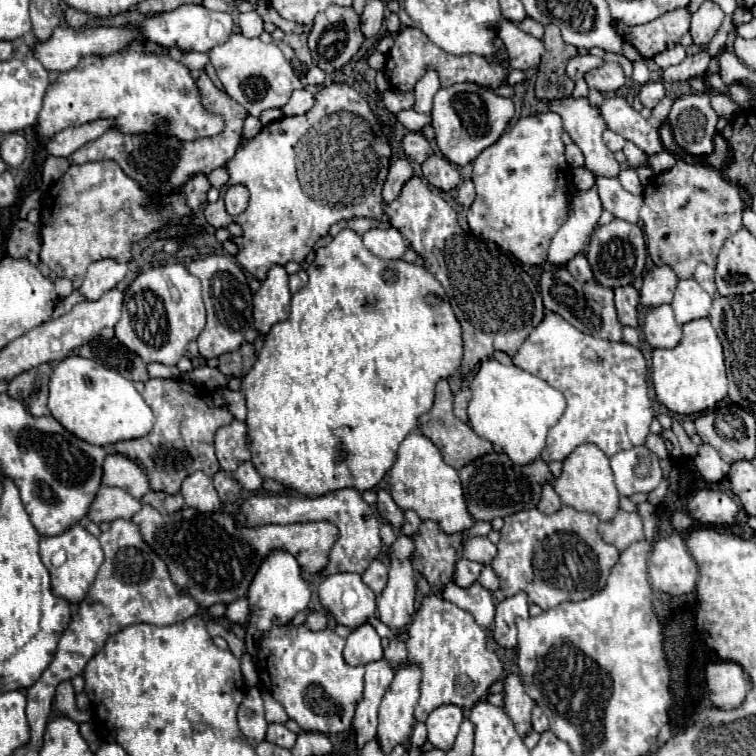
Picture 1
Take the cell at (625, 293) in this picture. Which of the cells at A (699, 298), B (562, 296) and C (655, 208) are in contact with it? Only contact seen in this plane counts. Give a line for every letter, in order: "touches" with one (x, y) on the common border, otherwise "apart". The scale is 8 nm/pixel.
A: apart
B: touches (615, 309)
C: apart

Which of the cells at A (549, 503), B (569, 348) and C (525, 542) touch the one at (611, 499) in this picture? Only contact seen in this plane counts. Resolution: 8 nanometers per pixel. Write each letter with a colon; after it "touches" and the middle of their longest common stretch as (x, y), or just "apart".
A: touches (557, 493)
B: touches (589, 443)
C: touches (583, 511)

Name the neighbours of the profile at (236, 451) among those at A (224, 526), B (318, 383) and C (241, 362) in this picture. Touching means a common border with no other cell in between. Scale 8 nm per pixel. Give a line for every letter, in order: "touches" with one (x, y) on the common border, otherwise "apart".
A: apart
B: touches (247, 440)
C: apart

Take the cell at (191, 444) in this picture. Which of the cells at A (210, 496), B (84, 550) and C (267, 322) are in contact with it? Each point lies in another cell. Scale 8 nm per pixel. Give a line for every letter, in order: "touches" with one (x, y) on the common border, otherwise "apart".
A: touches (192, 473)
B: apart
C: apart

